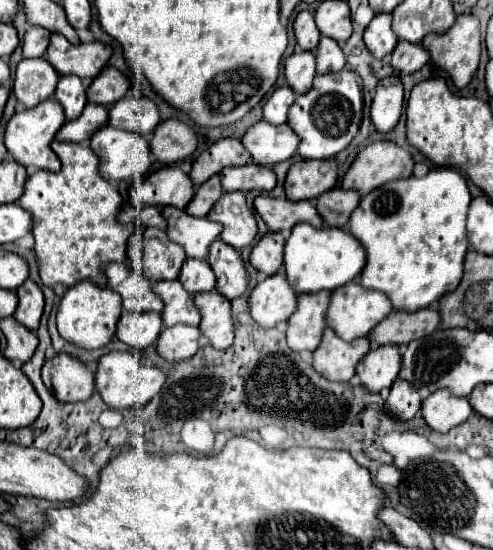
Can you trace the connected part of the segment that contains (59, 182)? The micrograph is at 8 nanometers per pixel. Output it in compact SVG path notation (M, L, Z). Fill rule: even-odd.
M52 142L52 150L62 160L60 172L36 170L28 176L20 206L32 214L32 234L36 240L34 252L40 266L40 278L46 286L66 284L74 286L90 278L100 288L108 284L102 274L106 262L128 260L128 240L134 234L134 224L120 224L116 220L122 196L98 172L98 158L86 144Z

